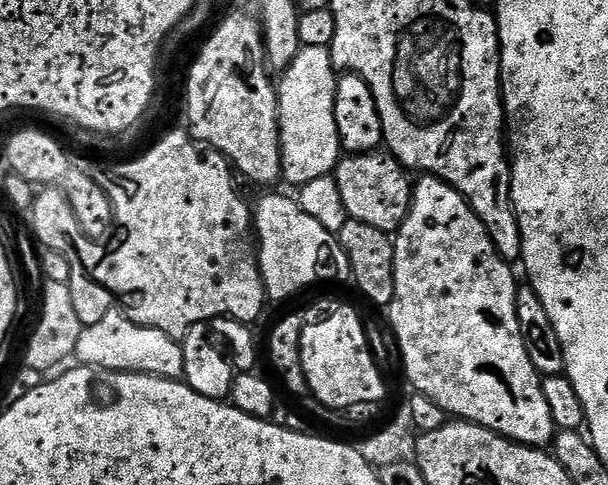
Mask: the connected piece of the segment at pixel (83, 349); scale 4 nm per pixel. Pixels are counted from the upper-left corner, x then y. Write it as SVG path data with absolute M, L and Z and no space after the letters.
M113 313L107 315L102 323L90 325L80 333L78 359L84 365L101 365L110 371L143 371L160 375L164 379L183 380L182 349L177 340L169 339L166 333L150 331L129 323L125 315Z

